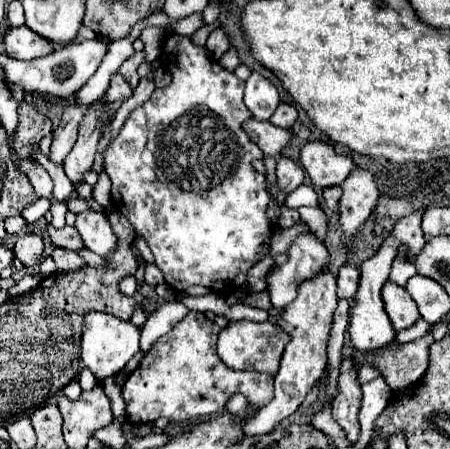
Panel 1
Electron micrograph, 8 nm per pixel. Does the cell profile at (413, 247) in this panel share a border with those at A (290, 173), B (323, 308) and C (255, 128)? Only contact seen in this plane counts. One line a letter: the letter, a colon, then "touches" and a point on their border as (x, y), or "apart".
A: apart
B: apart
C: apart

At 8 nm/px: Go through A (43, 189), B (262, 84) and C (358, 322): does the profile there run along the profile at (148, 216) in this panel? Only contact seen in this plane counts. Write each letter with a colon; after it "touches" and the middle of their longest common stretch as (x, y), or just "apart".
A: apart
B: touches (243, 100)
C: apart

